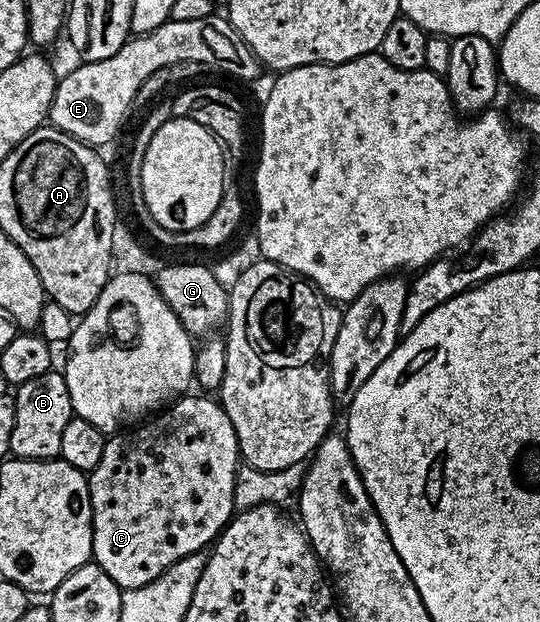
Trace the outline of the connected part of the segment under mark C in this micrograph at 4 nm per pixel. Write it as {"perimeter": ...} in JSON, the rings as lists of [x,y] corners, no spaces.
{"perimeter":[[[180,397],[174,405],[164,409],[158,416],[152,417],[150,420],[128,429],[126,432],[112,433],[107,438],[105,452],[101,452],[101,464],[97,464],[97,468],[90,471],[91,523],[93,524],[93,548],[91,549],[91,557],[94,565],[99,566],[105,572],[109,572],[109,580],[116,582],[122,591],[141,588],[145,584],[157,580],[157,576],[161,576],[161,572],[165,572],[165,568],[177,564],[177,560],[181,560],[190,554],[198,554],[204,548],[210,547],[215,539],[218,538],[219,533],[223,531],[223,527],[231,521],[233,515],[236,513],[235,474],[239,471],[241,465],[237,432],[233,432],[233,424],[229,420],[229,416],[223,411],[222,405],[214,397],[191,397]]]}

